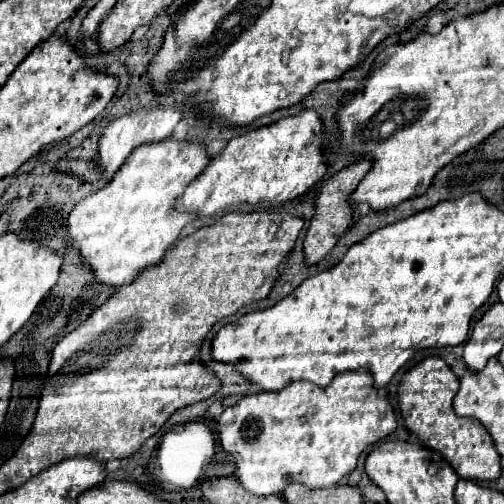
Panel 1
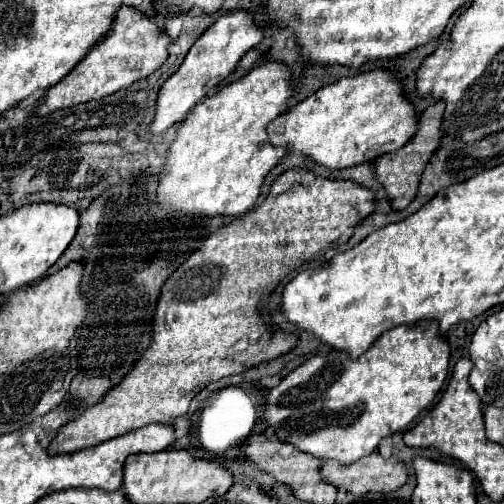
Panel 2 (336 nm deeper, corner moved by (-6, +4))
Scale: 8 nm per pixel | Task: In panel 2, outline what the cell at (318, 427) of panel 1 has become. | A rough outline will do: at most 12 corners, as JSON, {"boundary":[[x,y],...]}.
{"boundary":[[418,323],[266,391],[266,433],[342,465],[432,403],[450,349]]}

